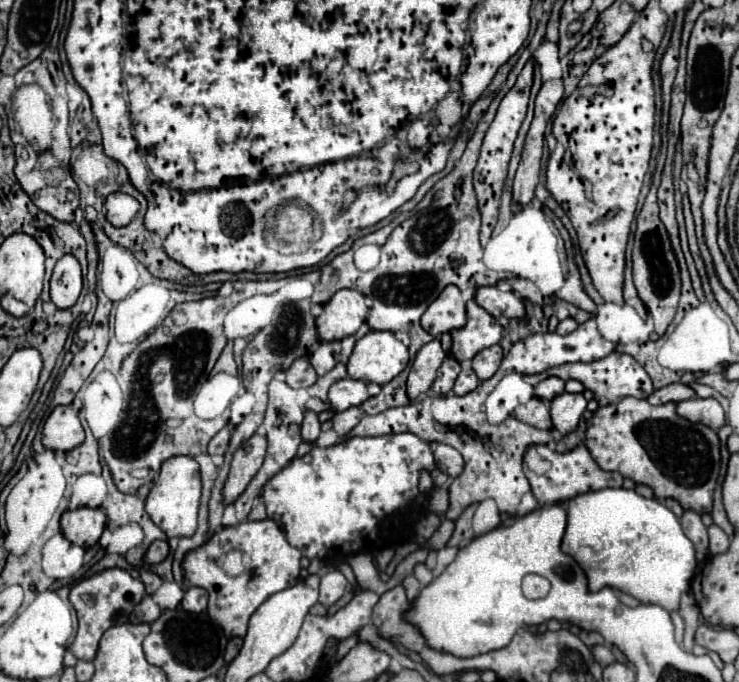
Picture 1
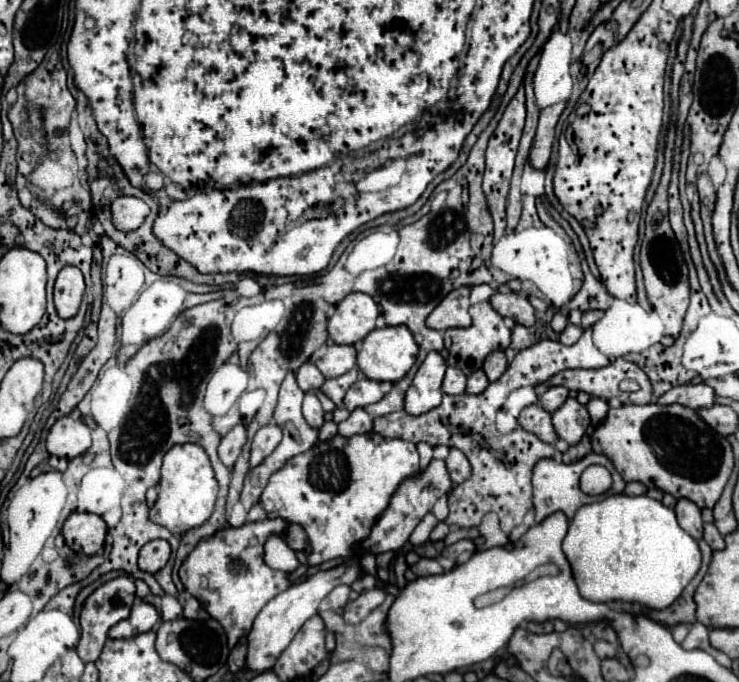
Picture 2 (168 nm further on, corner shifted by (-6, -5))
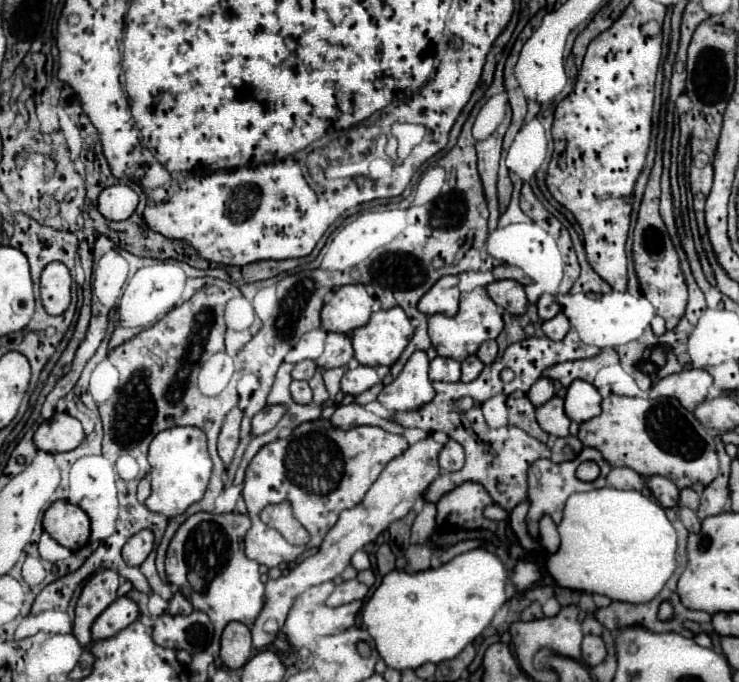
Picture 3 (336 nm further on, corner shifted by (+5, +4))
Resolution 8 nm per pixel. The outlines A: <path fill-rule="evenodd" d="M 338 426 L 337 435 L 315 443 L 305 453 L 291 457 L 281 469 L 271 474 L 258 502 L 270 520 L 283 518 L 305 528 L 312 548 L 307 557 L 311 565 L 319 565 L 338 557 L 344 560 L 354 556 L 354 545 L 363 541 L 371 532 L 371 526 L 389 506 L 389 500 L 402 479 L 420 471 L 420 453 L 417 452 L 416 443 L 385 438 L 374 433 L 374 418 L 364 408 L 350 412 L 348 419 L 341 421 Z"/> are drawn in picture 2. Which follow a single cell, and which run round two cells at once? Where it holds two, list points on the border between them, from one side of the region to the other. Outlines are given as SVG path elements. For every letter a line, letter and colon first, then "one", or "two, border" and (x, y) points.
A: two, border (371, 431), (351, 436), (337, 434)

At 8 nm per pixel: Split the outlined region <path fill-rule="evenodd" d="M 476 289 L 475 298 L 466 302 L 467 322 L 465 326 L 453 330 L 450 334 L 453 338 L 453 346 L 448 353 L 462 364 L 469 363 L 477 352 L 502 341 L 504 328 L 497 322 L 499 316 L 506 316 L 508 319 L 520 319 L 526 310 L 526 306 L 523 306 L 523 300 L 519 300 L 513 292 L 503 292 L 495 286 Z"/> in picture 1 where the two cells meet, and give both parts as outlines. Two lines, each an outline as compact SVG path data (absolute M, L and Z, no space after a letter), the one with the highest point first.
M495 286L476 289L475 302L495 319L499 316L506 316L508 319L520 319L525 314L526 306L523 306L523 300L519 300L513 292L503 292Z
M475 299L466 302L466 313L465 326L453 330L450 334L453 346L448 352L462 364L469 363L477 352L500 343L504 333L504 328L497 319L481 308Z

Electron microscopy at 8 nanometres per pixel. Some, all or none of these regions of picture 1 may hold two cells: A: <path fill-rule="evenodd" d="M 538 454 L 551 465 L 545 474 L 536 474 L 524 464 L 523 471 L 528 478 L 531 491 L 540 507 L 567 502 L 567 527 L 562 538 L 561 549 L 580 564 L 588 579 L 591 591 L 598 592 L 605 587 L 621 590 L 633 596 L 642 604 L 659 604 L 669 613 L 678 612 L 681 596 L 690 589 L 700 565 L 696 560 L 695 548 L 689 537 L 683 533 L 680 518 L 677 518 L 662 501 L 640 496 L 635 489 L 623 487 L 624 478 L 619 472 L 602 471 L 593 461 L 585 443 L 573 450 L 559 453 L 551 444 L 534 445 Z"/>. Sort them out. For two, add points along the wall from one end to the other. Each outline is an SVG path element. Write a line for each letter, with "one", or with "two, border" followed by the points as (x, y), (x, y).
A: two, border (622, 487), (603, 487), (584, 491), (574, 495), (567, 502)

